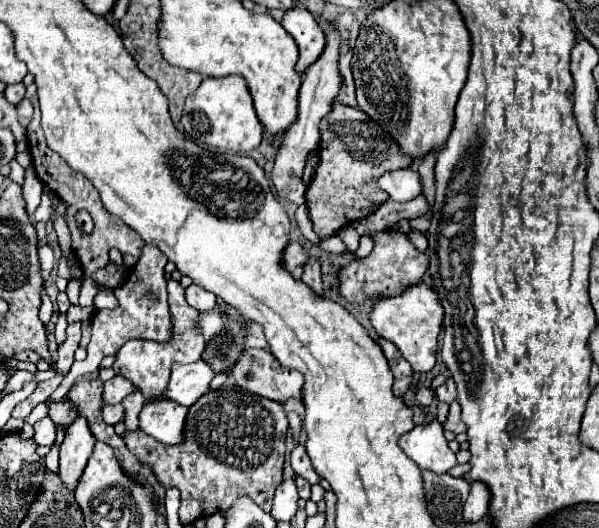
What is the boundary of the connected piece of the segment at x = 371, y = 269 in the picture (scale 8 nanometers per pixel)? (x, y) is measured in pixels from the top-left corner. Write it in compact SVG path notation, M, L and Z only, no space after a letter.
M384 231L374 235L374 251L360 261L350 263L340 271L340 293L344 299L358 303L364 299L380 299L386 295L398 295L406 287L418 283L428 269L428 257L420 253L406 235L396 231Z

